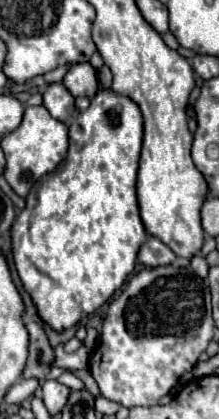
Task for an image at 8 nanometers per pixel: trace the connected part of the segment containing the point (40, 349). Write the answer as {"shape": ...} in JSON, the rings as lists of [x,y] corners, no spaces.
{"shape":[[[24,319],[24,325],[26,325],[28,335],[30,335],[30,357],[28,357],[28,363],[24,367],[22,377],[24,379],[38,377],[42,381],[48,375],[50,367],[52,367],[54,351],[48,345],[46,333],[44,333],[44,329],[40,325],[36,325],[32,319]]]}

